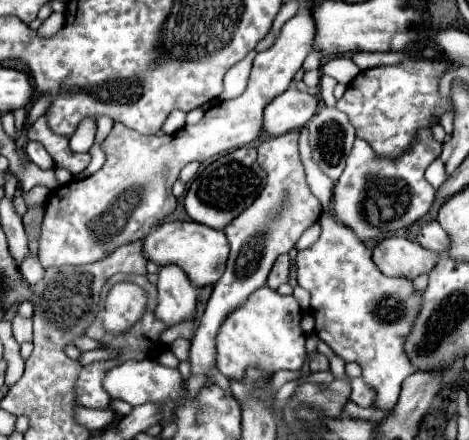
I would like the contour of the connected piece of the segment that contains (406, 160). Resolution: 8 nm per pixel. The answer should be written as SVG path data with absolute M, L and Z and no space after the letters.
M421 128L417 132L411 148L395 158L395 162L391 158L377 156L367 142L357 138L347 158L345 172L333 188L333 216L347 228L351 228L363 244L375 244L387 238L387 232L415 224L429 212L433 204L435 190L425 180L423 172L435 158L439 158L439 154L441 144L427 128Z

